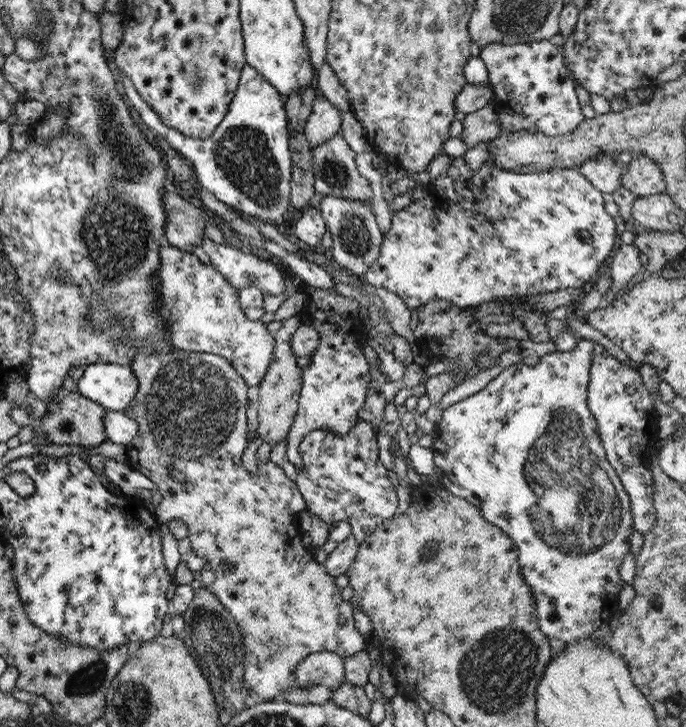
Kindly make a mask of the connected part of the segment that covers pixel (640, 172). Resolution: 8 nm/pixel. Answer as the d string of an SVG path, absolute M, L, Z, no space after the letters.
M635 154L620 174L620 186L638 197L665 193L660 166L646 155Z

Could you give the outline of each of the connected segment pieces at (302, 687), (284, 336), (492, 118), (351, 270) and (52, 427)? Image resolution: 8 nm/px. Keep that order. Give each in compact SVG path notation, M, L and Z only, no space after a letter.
M327 651L311 653L293 669L293 686L276 699L289 704L323 704L343 683L342 658Z
M297 315L282 321L281 328L273 332L273 353L267 372L264 373L261 382L258 384L257 393L257 416L258 427L256 432L260 442L268 442L271 446L286 438L289 429L292 427L299 398L301 371L297 367L295 355L289 345L289 337L295 332L302 322Z
M492 105L483 106L480 110L465 113L461 120L461 140L467 149L480 142L486 143L500 136L501 130L497 114Z
M322 196L318 205L320 216L325 221L325 226L332 238L328 258L335 266L341 266L352 277L362 277L379 256L382 241L382 233L375 223L371 204L338 196Z
M62 387L51 396L52 399L46 403L46 411L40 418L41 428L50 444L94 447L106 440L102 421L106 410L102 406L81 396L77 391L72 392Z

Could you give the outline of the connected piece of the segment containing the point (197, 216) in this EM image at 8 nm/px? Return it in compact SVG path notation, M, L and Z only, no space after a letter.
M169 184L162 192L165 209L164 238L167 244L189 252L193 246L200 246L208 222L215 227L215 219L208 211L200 211L182 199Z

